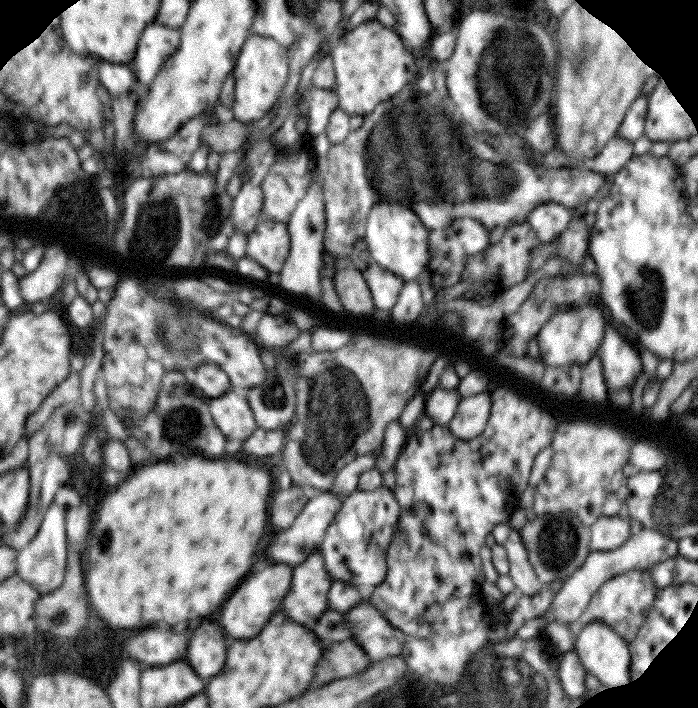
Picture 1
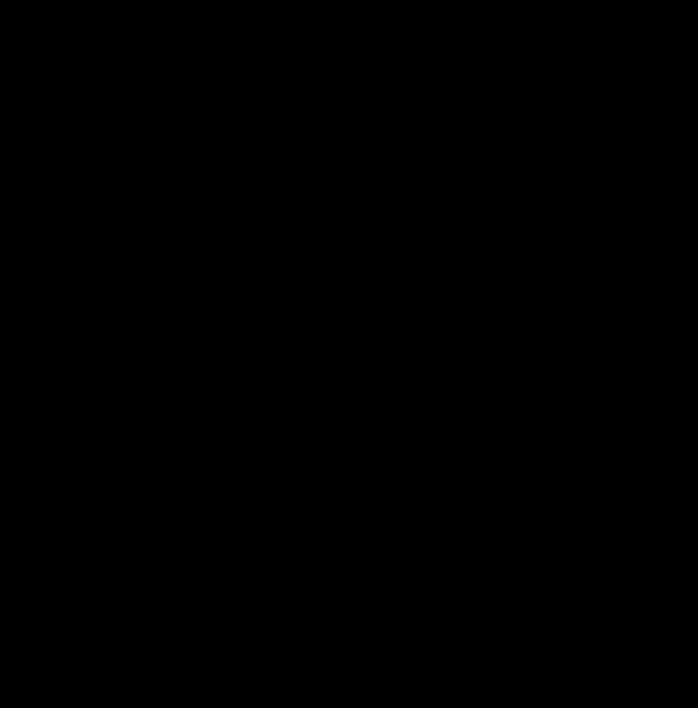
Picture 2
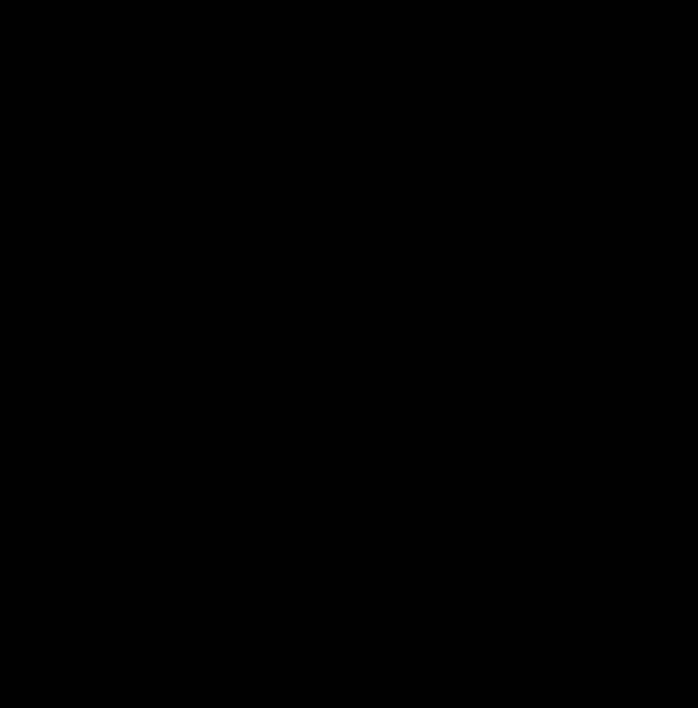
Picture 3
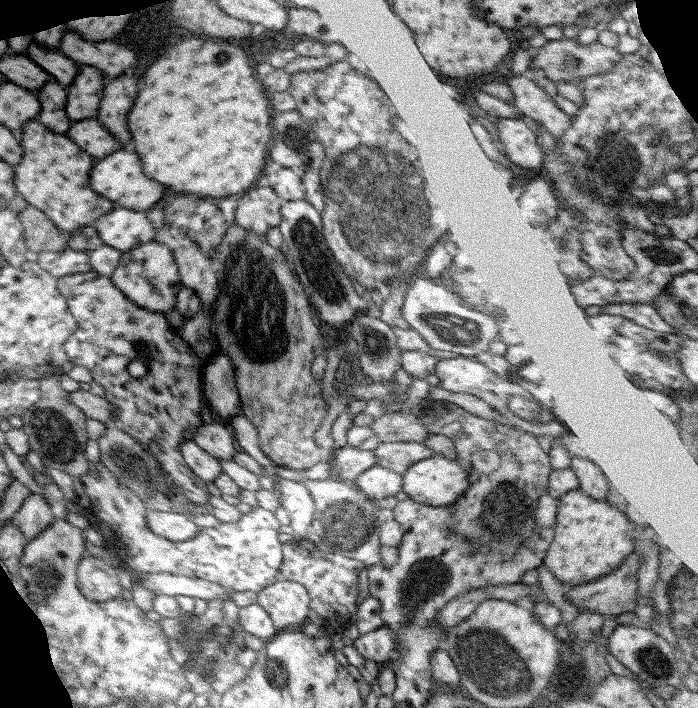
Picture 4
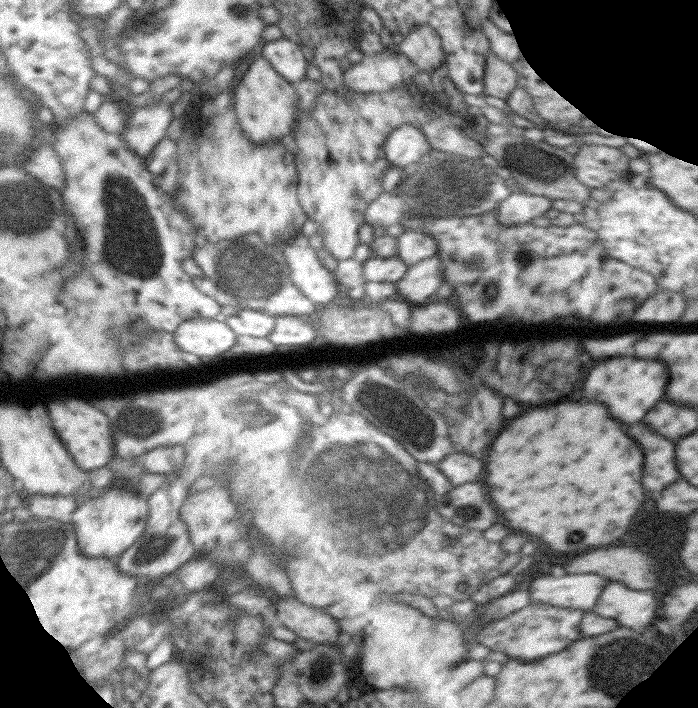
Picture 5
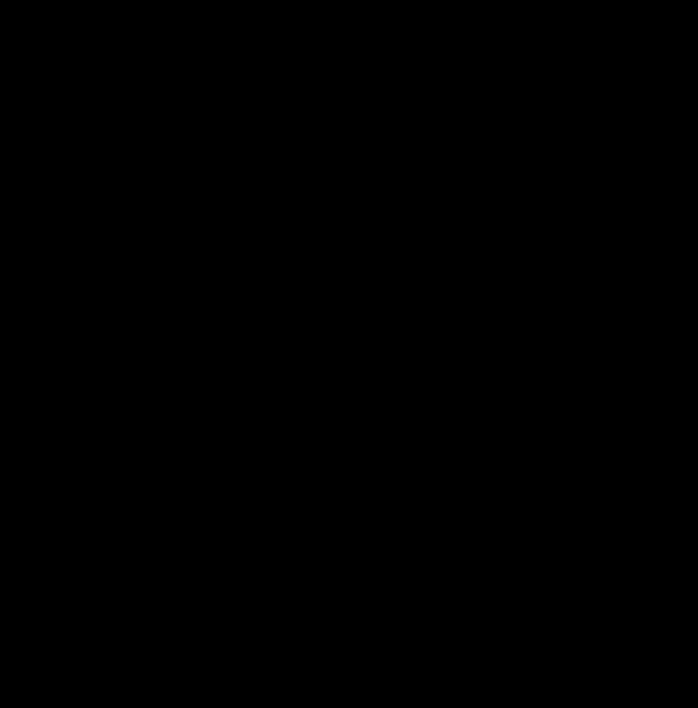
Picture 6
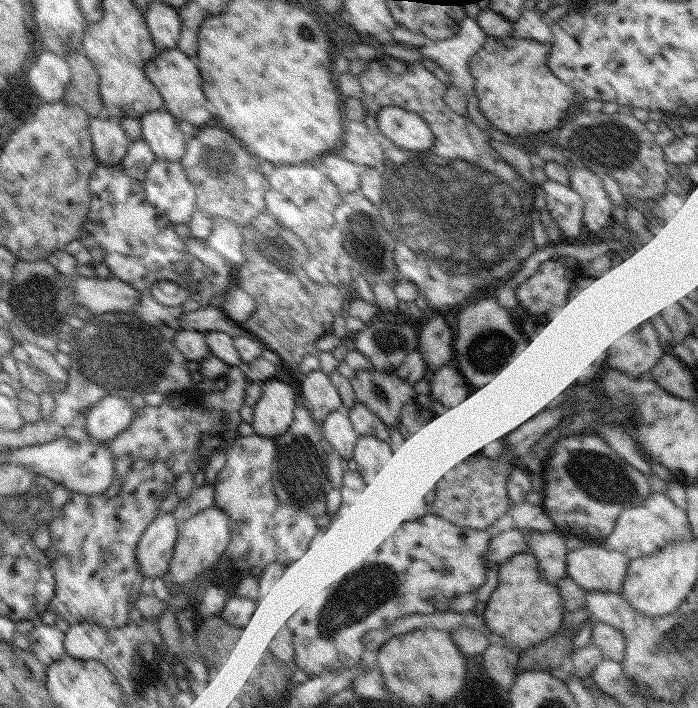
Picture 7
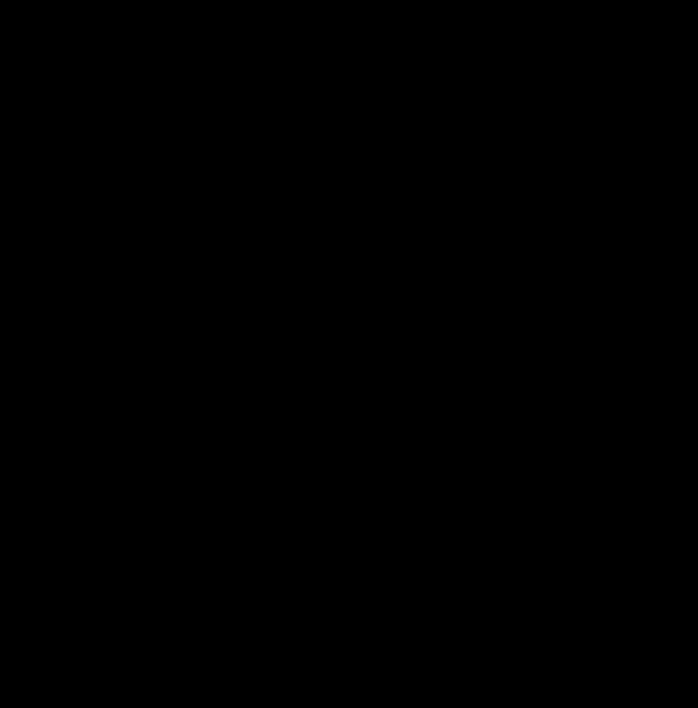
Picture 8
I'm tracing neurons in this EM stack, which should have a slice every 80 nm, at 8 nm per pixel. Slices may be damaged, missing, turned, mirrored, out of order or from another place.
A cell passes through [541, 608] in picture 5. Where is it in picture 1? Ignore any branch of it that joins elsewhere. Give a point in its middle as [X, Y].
[10, 496]

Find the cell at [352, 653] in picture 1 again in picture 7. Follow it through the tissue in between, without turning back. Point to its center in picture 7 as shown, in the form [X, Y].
[82, 90]

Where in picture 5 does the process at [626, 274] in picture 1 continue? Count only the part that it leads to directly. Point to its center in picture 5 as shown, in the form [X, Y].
[212, 25]

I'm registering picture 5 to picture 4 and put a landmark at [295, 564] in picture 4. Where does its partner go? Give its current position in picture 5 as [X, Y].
[280, 192]

